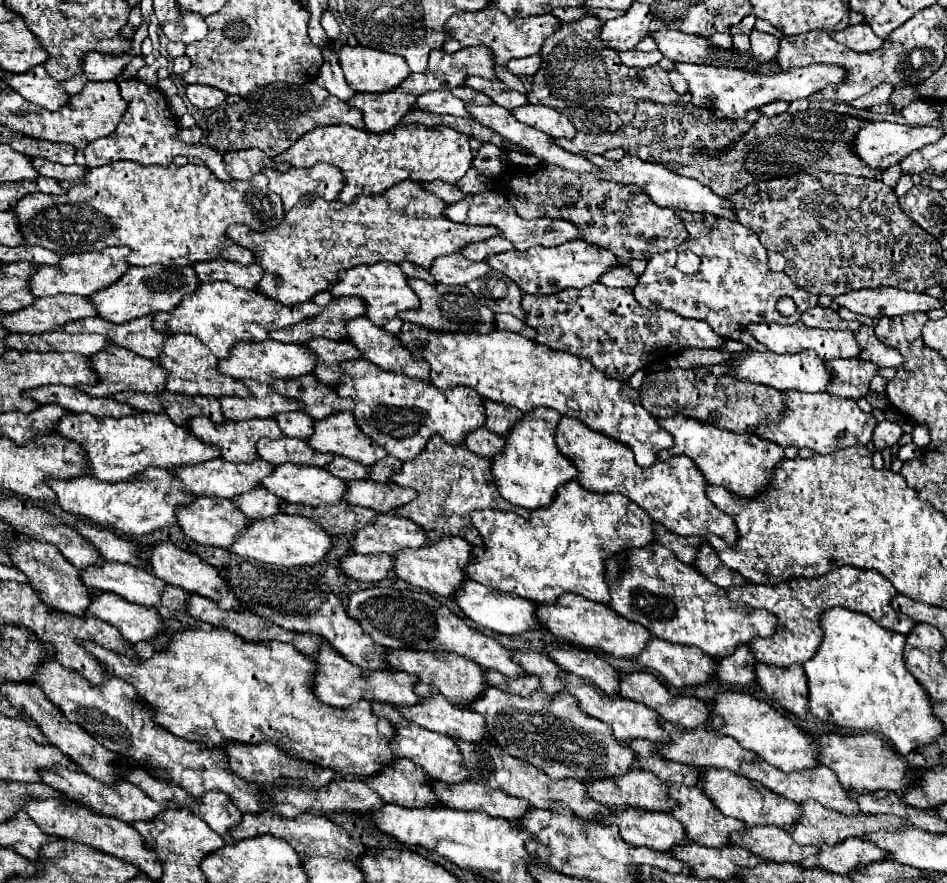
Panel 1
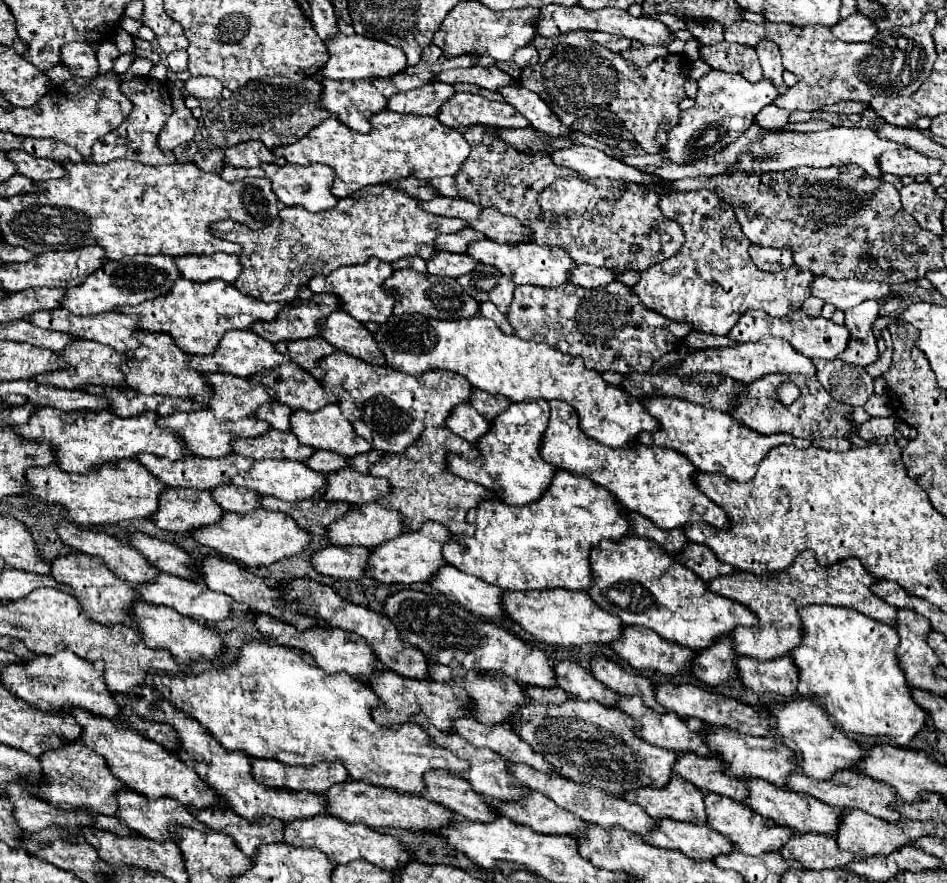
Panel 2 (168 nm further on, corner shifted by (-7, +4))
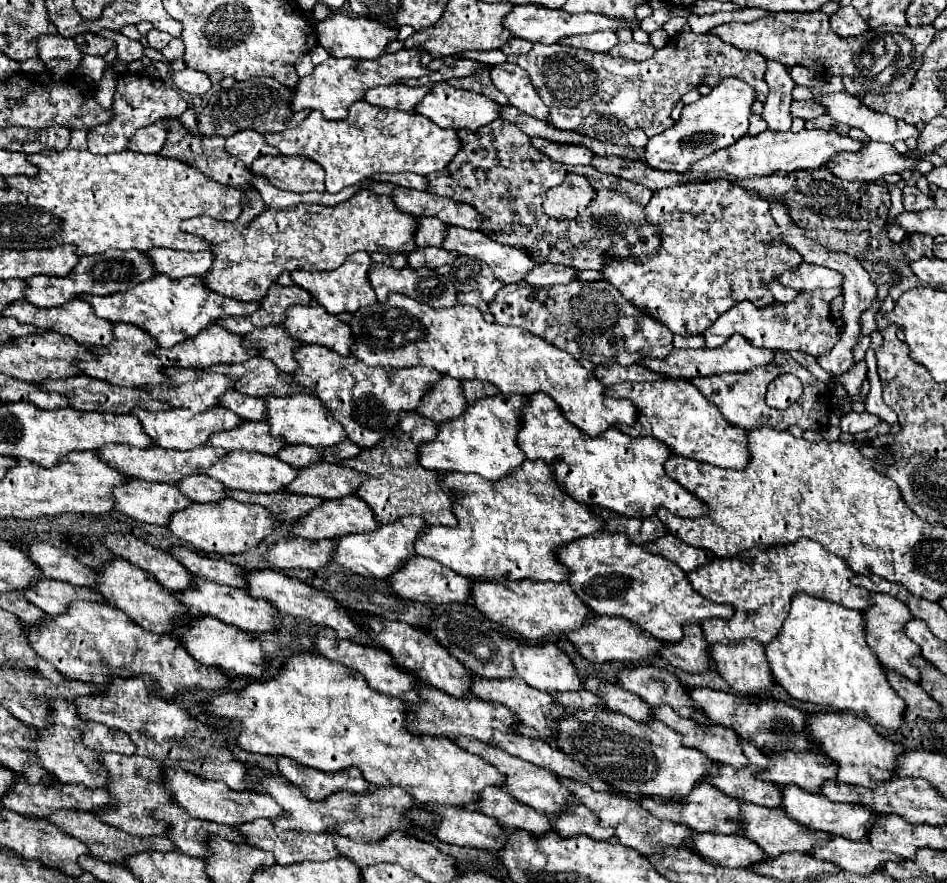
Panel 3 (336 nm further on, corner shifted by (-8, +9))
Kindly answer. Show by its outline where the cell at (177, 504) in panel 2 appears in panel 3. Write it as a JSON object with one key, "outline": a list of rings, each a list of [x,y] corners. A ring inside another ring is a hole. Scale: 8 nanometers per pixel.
{"outline":[[[130,479],[124,485],[116,485],[114,511],[132,517],[136,521],[166,525],[172,511],[180,511],[190,505],[188,497],[168,483],[146,483]]]}

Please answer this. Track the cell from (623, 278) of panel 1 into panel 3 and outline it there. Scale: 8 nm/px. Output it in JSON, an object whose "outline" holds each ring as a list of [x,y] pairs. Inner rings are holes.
{"outline":[[[542,263],[536,269],[532,269],[532,273],[528,273],[528,277],[522,279],[522,283],[528,285],[556,285],[556,283],[570,283],[574,281],[576,269],[566,267],[566,265],[552,265],[552,263]]]}

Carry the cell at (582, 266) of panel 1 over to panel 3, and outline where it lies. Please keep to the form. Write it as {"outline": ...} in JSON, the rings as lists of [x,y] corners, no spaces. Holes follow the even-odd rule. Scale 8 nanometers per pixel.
{"outline":[[[448,227],[442,249],[484,261],[504,283],[520,281],[532,267],[538,265],[524,249],[494,243],[484,233],[464,227]]]}

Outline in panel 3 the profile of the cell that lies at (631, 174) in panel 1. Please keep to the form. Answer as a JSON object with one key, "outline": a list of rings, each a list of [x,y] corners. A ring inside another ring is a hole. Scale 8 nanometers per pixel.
{"outline":[[[532,139],[532,145],[536,145],[552,161],[566,163],[566,165],[590,165],[590,159],[594,155],[590,153],[590,149],[582,145],[560,145],[546,139]]]}

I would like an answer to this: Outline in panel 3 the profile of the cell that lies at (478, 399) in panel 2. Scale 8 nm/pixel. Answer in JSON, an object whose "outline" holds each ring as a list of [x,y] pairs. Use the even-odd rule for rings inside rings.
{"outline":[[[462,381],[462,391],[464,391],[464,397],[468,403],[474,403],[486,395],[482,381]]]}

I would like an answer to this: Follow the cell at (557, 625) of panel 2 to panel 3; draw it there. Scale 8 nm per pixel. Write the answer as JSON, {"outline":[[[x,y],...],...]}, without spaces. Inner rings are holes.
{"outline":[[[524,579],[524,581],[474,581],[472,583],[472,595],[470,595],[470,605],[474,609],[478,609],[484,617],[488,617],[492,623],[504,625],[516,633],[520,633],[526,639],[542,639],[548,635],[558,635],[562,631],[572,631],[572,629],[580,629],[584,619],[592,613],[584,603],[580,603],[580,599],[576,597],[576,593],[572,591],[572,587],[564,581],[564,583],[536,583],[532,579]]]}

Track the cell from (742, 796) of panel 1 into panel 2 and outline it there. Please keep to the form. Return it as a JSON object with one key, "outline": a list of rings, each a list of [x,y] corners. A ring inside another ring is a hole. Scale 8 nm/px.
{"outline":[[[745,778],[745,782],[749,788],[749,796],[745,798],[743,804],[751,806],[751,810],[755,810],[757,814],[763,814],[763,818],[771,818],[773,822],[779,822],[779,826],[787,826],[789,830],[797,830],[797,832],[817,832],[817,834],[827,834],[827,836],[835,834],[841,810],[811,798],[811,794],[771,786],[769,782],[763,782],[759,778],[755,780]]]}

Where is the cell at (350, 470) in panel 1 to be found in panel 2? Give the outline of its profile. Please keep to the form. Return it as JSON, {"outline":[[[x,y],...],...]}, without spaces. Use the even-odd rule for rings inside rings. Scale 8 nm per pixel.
{"outline":[[[319,450],[319,452],[313,454],[311,460],[307,460],[307,466],[311,466],[313,470],[317,470],[317,472],[321,472],[321,474],[329,474],[329,472],[347,468],[347,462],[349,462],[349,460],[343,458],[341,454]]]}

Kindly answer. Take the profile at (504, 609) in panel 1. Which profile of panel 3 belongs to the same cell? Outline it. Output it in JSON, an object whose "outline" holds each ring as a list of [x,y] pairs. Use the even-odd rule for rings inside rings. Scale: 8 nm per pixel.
{"outline":[[[412,555],[396,575],[386,577],[386,583],[392,587],[394,595],[406,601],[420,601],[420,603],[466,603],[470,597],[470,583],[468,579],[452,573],[448,567],[440,565],[434,559],[416,557]]]}

